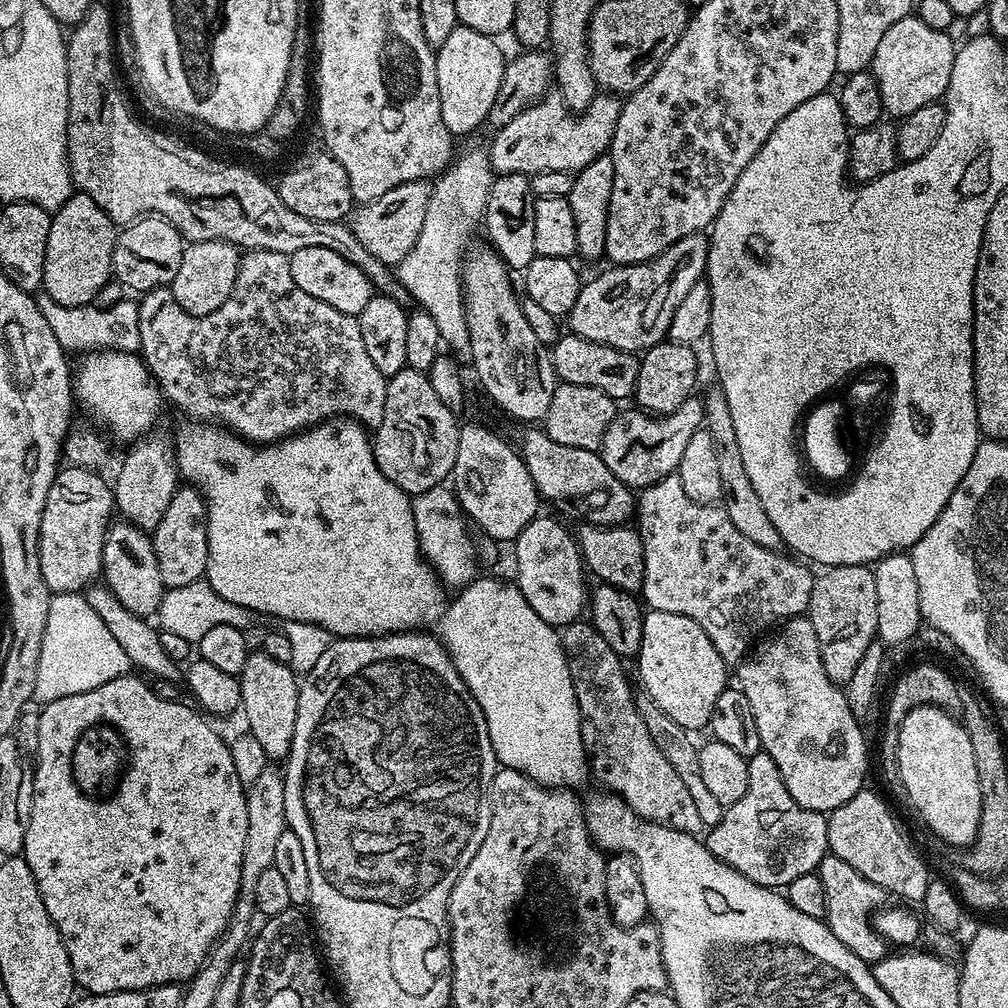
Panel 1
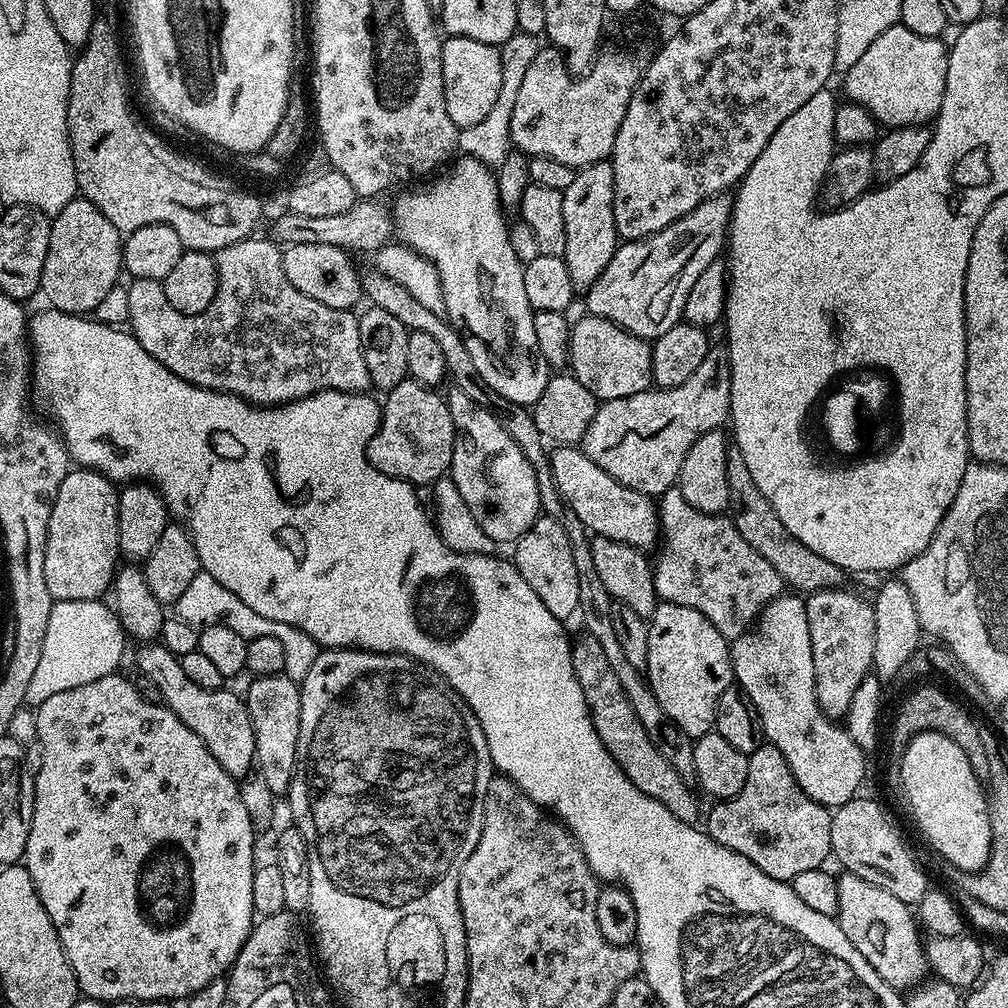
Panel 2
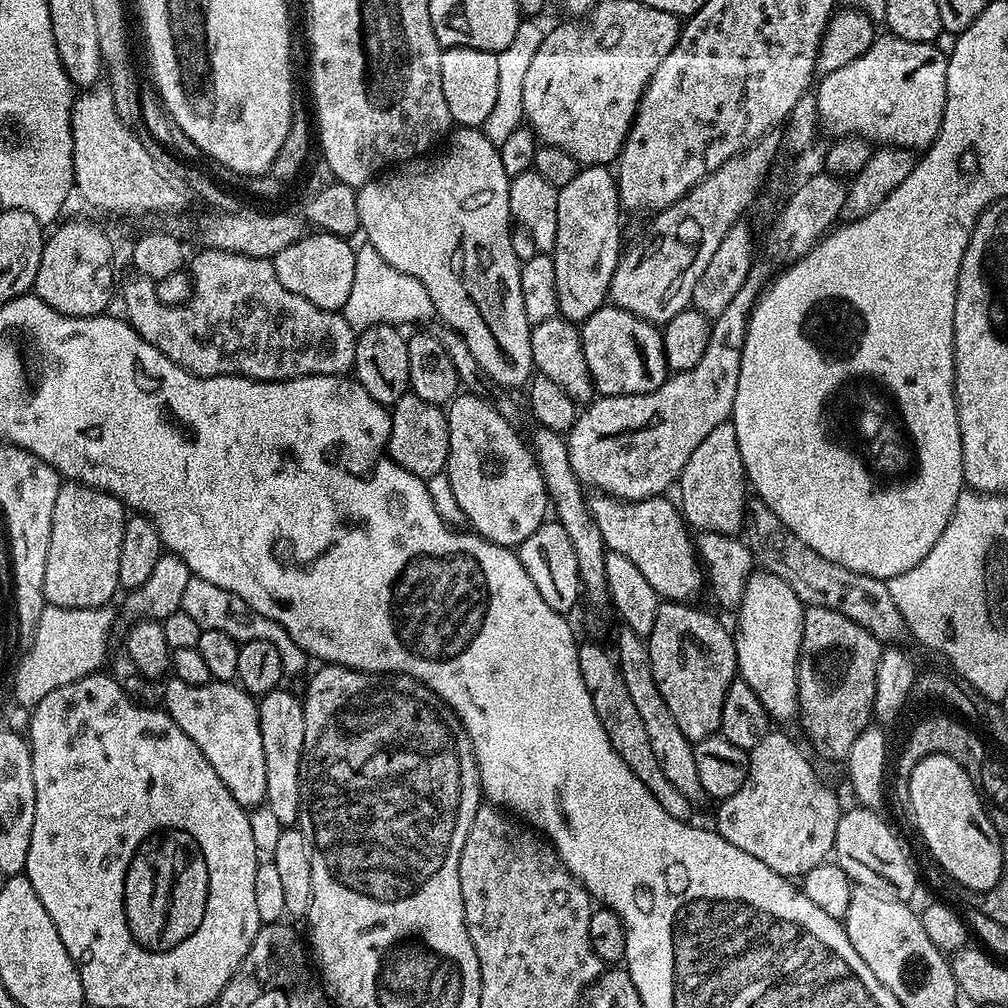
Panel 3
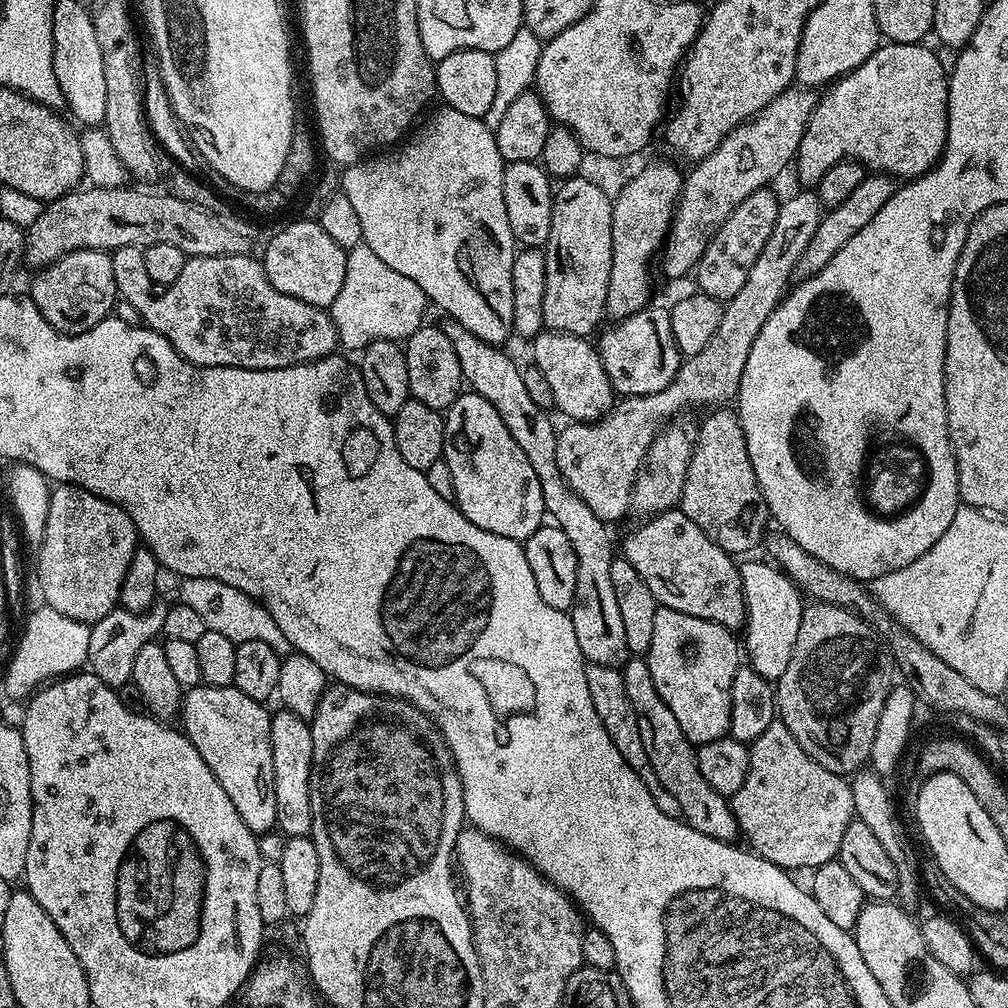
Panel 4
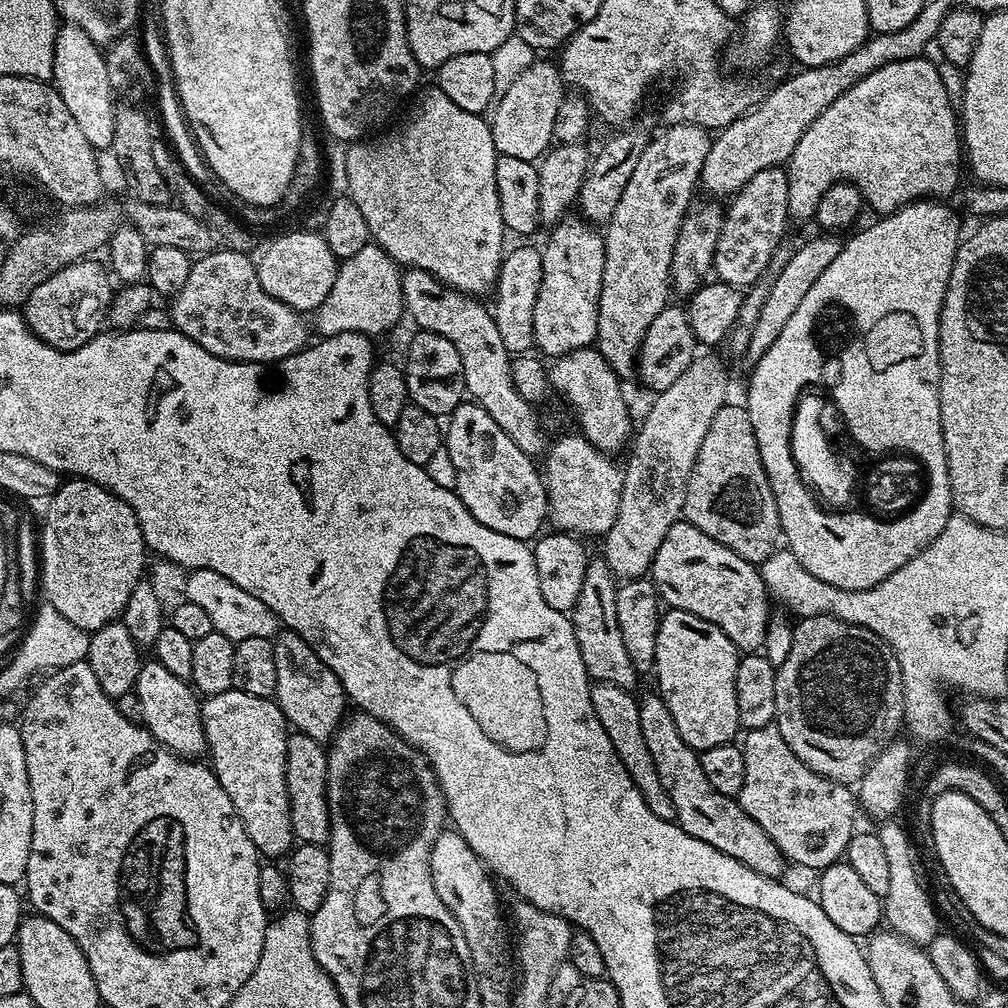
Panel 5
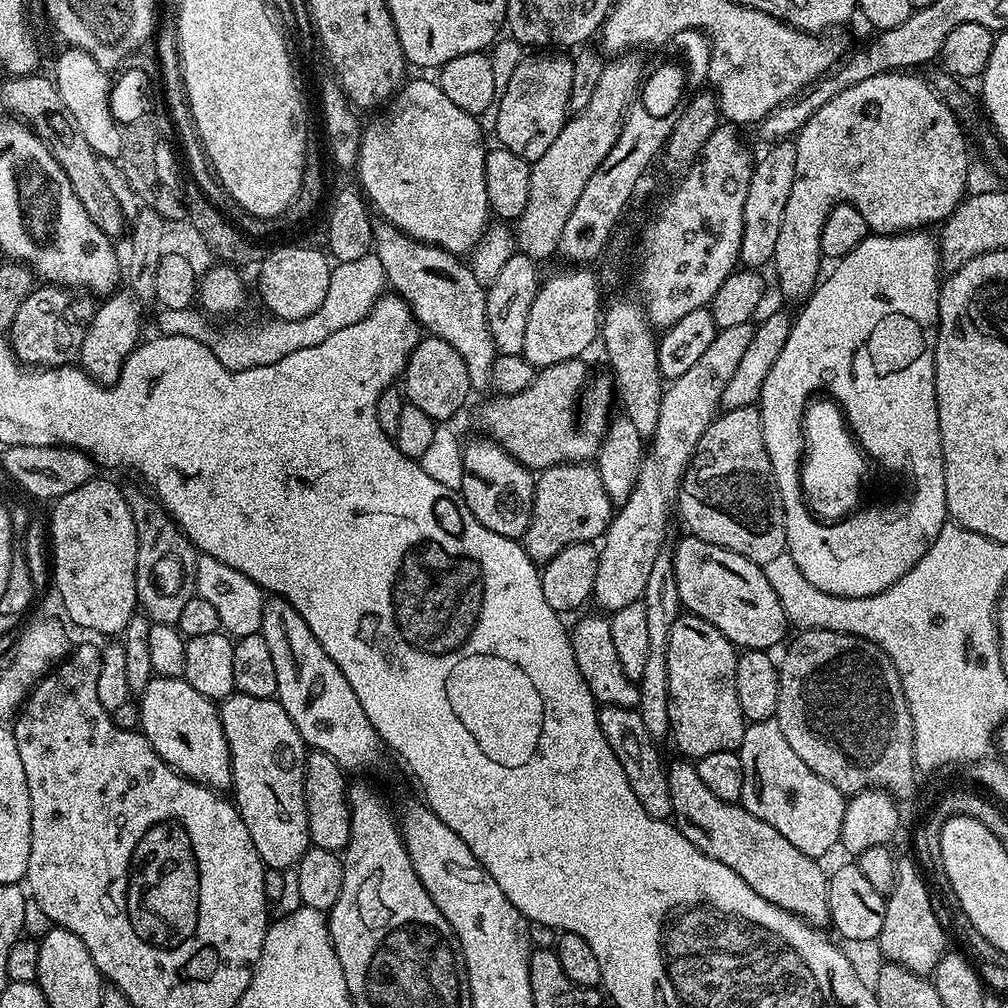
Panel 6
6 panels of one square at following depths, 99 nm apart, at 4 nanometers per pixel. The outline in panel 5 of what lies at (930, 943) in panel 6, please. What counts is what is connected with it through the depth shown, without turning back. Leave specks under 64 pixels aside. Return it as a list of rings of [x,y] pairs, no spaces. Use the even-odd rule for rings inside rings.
[[[896,822],[881,823],[878,828],[882,846],[886,846],[886,859],[890,866],[890,890],[882,898],[882,916],[891,931],[897,932],[911,944],[927,946],[941,931],[941,917],[929,889],[924,889],[924,880],[916,869],[918,848],[913,837],[907,831],[904,833],[902,825],[892,823]]]

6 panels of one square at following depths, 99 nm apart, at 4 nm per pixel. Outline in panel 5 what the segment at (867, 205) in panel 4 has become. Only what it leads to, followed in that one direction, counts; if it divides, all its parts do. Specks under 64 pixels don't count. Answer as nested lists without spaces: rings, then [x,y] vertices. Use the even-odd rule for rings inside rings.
[[[836,234],[815,235],[810,237],[801,248],[793,247],[791,249],[786,266],[779,268],[772,284],[767,285],[768,293],[766,302],[762,304],[762,314],[758,314],[758,323],[754,326],[750,336],[750,346],[742,353],[742,360],[745,360],[748,366],[757,364],[762,358],[762,354],[766,354],[766,350],[770,350],[770,346],[774,344],[778,334],[782,334],[786,322],[790,322],[794,310],[798,310],[802,298],[806,298],[810,286],[814,286],[814,282],[818,282],[819,276],[825,272],[826,266],[830,266],[830,262],[834,262],[834,258],[838,258],[842,247],[841,237]]]

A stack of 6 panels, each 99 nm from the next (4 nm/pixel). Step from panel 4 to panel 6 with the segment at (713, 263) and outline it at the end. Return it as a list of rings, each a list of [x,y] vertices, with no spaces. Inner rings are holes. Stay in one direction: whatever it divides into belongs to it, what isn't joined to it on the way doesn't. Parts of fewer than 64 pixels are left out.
[[[795,139],[778,140],[767,145],[768,152],[764,152],[752,165],[750,190],[746,190],[746,210],[742,210],[742,244],[740,246],[739,263],[745,268],[753,270],[767,269],[772,262],[774,246],[778,246],[778,234],[782,230],[782,218],[786,214],[786,202],[790,202],[790,190],[796,181],[796,167],[798,154]]]

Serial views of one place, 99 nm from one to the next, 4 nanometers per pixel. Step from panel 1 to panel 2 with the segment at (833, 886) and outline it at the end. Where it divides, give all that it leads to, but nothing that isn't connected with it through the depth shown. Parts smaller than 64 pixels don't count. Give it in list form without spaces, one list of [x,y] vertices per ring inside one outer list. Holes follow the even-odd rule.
[[[841,871],[838,876],[838,914],[835,919],[839,920],[842,934],[850,938],[854,950],[858,950],[858,954],[862,954],[862,958],[866,958],[866,962],[878,970],[891,988],[911,990],[925,983],[930,969],[924,944],[920,940],[922,932],[913,909],[902,902],[902,898],[894,898],[894,894],[858,878],[853,872]]]

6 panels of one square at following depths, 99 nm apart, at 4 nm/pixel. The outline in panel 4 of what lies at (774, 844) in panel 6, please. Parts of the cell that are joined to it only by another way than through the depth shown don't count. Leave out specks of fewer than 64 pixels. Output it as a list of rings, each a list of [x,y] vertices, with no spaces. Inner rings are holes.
[[[630,658],[622,666],[622,671],[626,682],[626,698],[630,698],[630,706],[634,706],[636,711],[638,734],[642,734],[642,746],[646,746],[650,766],[654,766],[658,782],[662,782],[662,786],[666,786],[666,790],[678,798],[684,823],[710,838],[735,841],[740,827],[732,813],[731,803],[718,794],[718,790],[714,790],[706,778],[702,778],[696,761],[696,748],[682,734],[682,726],[678,726],[670,706],[666,706],[658,690],[654,690],[654,678],[650,678],[647,659]]]

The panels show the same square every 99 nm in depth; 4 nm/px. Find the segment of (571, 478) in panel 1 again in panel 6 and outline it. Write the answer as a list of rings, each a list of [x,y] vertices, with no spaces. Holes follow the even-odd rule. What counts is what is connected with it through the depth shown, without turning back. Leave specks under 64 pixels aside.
[[[684,534],[676,548],[671,549],[671,554],[674,578],[678,582],[678,598],[685,613],[710,622],[740,650],[772,650],[775,644],[785,643],[784,635],[790,632],[790,625],[782,610],[782,602],[778,602],[778,594],[774,594],[770,582],[766,582],[766,574],[761,565],[742,558],[742,554],[734,554],[734,550],[702,542],[691,534]]]

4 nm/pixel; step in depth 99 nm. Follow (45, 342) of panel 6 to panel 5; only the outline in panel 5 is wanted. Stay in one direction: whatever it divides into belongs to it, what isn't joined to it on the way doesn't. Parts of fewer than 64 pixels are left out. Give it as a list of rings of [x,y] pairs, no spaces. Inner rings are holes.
[[[85,258],[58,270],[58,274],[46,278],[46,282],[42,282],[42,286],[38,286],[23,304],[24,321],[39,340],[58,350],[69,352],[78,350],[78,346],[86,346],[86,342],[100,335],[108,320],[114,280],[103,263],[95,264],[94,261],[95,259]]]

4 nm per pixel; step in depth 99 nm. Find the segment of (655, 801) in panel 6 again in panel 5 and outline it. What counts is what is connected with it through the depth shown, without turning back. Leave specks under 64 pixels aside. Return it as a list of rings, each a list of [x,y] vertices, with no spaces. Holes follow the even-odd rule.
[[[595,681],[590,690],[590,702],[594,706],[594,714],[598,714],[598,722],[602,722],[602,730],[610,742],[614,742],[614,750],[618,750],[618,758],[622,758],[622,766],[630,774],[634,786],[646,798],[646,806],[658,814],[658,818],[675,821],[674,798],[662,786],[662,778],[658,778],[658,770],[654,766],[654,758],[646,746],[646,738],[642,738],[642,722],[640,721],[640,706],[637,697],[626,688],[619,688],[610,682]]]

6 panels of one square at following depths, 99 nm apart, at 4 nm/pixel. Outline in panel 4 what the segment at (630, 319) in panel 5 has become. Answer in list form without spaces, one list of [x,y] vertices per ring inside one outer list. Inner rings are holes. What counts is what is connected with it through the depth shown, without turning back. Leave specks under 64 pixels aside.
[[[652,164],[615,195],[611,212],[611,272],[605,308],[611,319],[624,319],[649,305],[651,257],[661,251],[667,240],[683,177],[683,173],[670,164]]]

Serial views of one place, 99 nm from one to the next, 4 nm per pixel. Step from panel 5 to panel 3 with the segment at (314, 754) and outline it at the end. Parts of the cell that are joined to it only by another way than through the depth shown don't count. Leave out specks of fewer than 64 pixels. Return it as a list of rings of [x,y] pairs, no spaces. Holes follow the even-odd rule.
[[[281,686],[258,700],[258,722],[262,730],[262,750],[266,753],[266,798],[264,804],[268,812],[280,823],[280,826],[292,826],[300,819],[300,763],[302,762],[302,746],[306,742],[306,718],[304,702],[299,695],[287,692]]]

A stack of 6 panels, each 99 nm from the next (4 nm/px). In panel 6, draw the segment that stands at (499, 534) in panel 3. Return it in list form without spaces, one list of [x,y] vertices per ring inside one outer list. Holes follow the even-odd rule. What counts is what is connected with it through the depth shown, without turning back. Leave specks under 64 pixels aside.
[[[487,438],[479,439],[472,440],[469,444],[467,441],[463,445],[464,473],[462,474],[462,486],[459,493],[463,496],[466,506],[470,506],[474,518],[478,518],[478,522],[482,522],[482,526],[494,530],[494,534],[502,534],[503,536],[513,538],[523,537],[532,517],[532,499],[534,498],[534,490],[536,489],[536,481],[533,473],[526,466],[519,464],[496,441]]]

